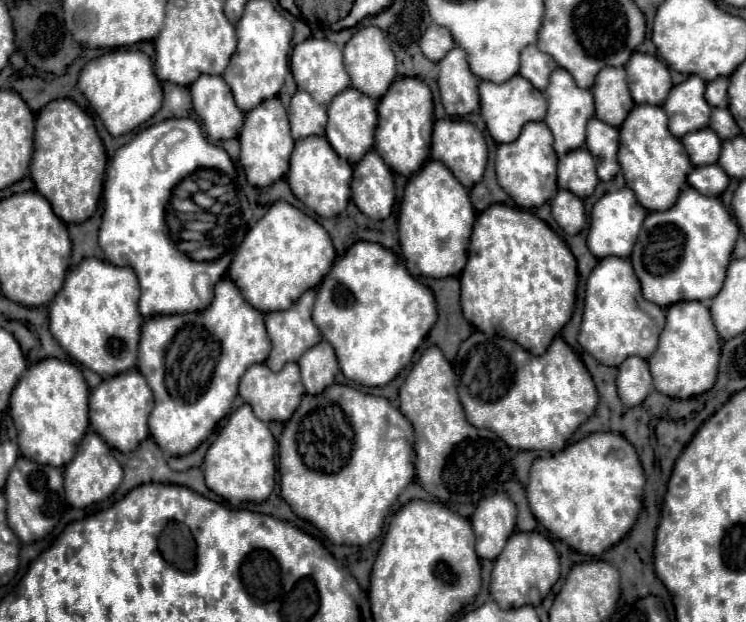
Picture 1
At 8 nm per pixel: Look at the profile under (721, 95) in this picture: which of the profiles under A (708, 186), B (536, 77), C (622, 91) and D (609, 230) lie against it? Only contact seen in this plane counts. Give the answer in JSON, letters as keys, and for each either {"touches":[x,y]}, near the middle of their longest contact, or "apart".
{"A":"apart","B":"apart","C":"apart","D":"apart"}

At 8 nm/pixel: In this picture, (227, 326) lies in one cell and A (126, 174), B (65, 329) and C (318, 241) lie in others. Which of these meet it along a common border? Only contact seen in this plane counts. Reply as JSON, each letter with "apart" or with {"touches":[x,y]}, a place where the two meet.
{"A":{"touches":[190,311]},"B":{"touches":[138,343]},"C":{"touches":[243,296]}}

